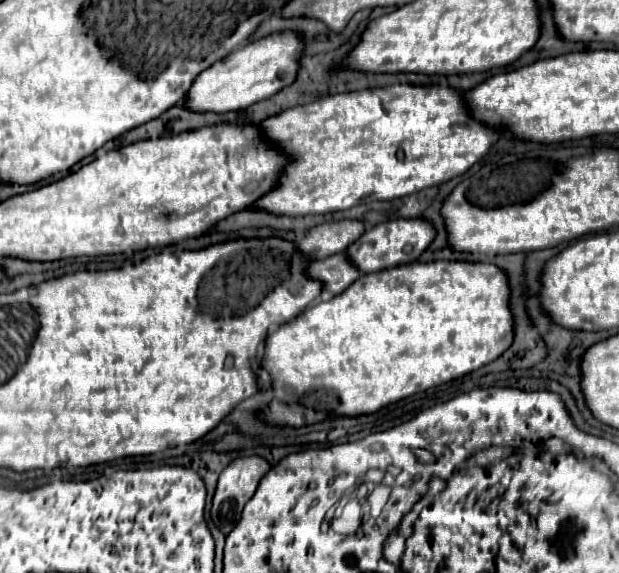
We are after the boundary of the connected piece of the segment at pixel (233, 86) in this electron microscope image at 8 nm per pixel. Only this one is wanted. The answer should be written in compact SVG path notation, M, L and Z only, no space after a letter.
M294 32L270 34L262 40L248 42L244 48L232 50L228 56L214 62L214 66L202 70L202 74L194 78L190 90L186 92L182 106L198 114L204 112L226 114L226 112L246 110L248 106L274 96L278 90L294 82L298 70L298 58L302 56L302 50L304 50L304 42Z

